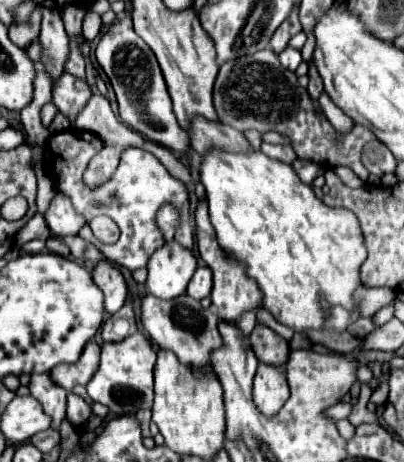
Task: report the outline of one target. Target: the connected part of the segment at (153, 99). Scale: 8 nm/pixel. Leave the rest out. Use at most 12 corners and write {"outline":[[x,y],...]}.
{"outline":[[132,19],[110,25],[96,59],[120,119],[186,153],[190,139],[152,49]]}

